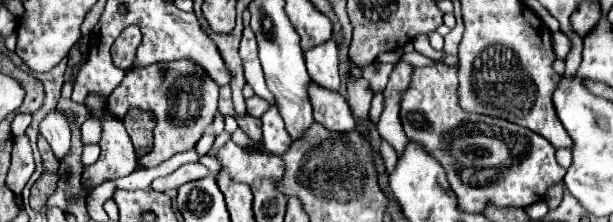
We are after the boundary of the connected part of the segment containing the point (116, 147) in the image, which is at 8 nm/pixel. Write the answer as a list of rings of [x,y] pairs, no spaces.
[[[88,94],[84,106],[86,106],[86,110],[88,110],[90,116],[94,116],[94,118],[100,120],[102,138],[100,138],[100,142],[98,142],[98,146],[100,146],[100,158],[98,158],[92,166],[86,166],[86,168],[84,168],[82,178],[84,178],[84,180],[90,180],[94,186],[98,186],[98,184],[102,184],[102,182],[106,182],[106,180],[114,180],[114,178],[132,174],[132,172],[138,168],[138,160],[136,160],[136,154],[134,154],[130,136],[128,136],[124,124],[122,124],[118,118],[114,118],[114,116],[106,110],[106,98],[102,100],[100,94]]]

